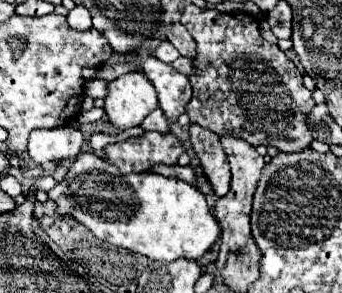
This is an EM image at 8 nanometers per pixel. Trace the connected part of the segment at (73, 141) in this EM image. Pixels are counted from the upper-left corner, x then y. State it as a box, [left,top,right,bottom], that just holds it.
[29,126,85,166]

